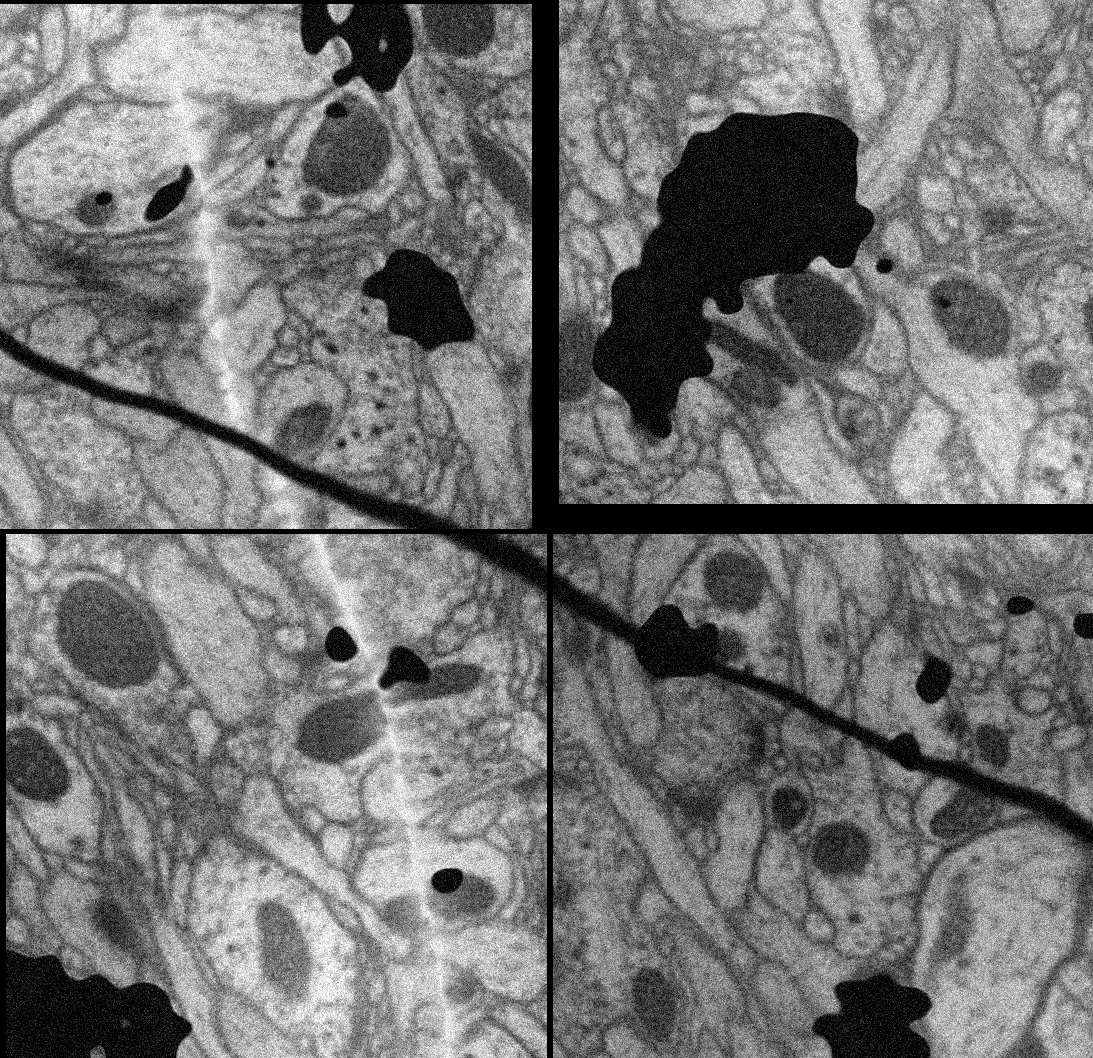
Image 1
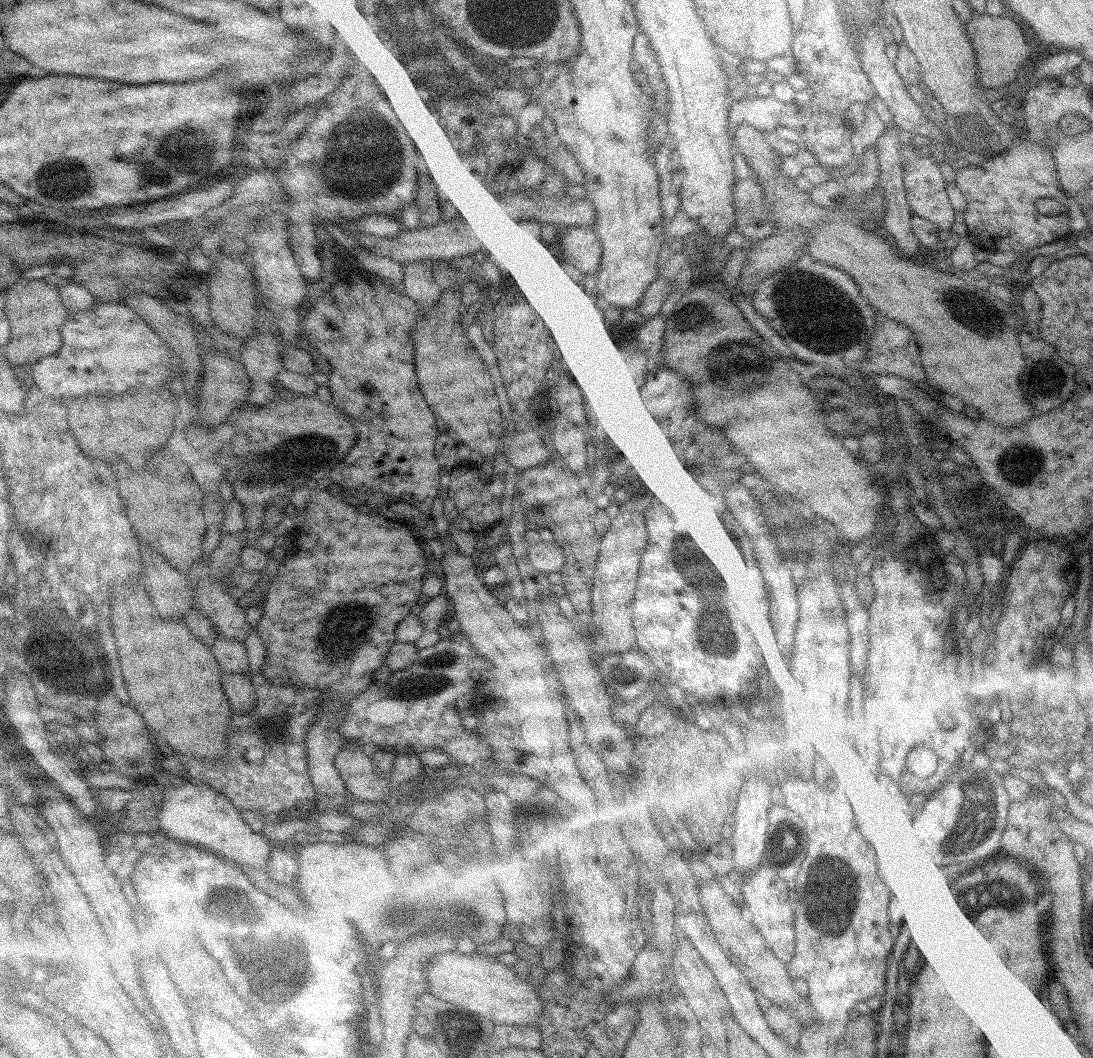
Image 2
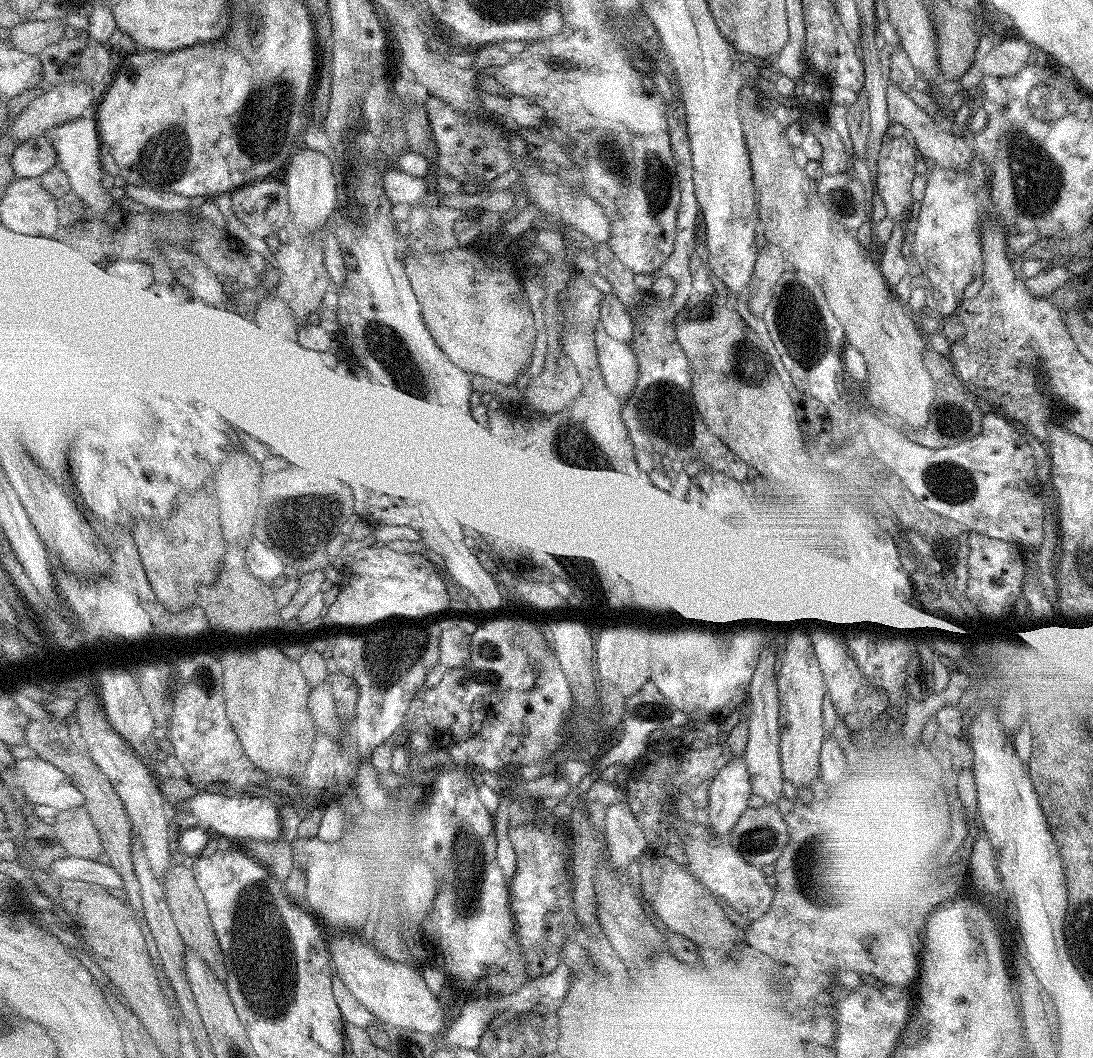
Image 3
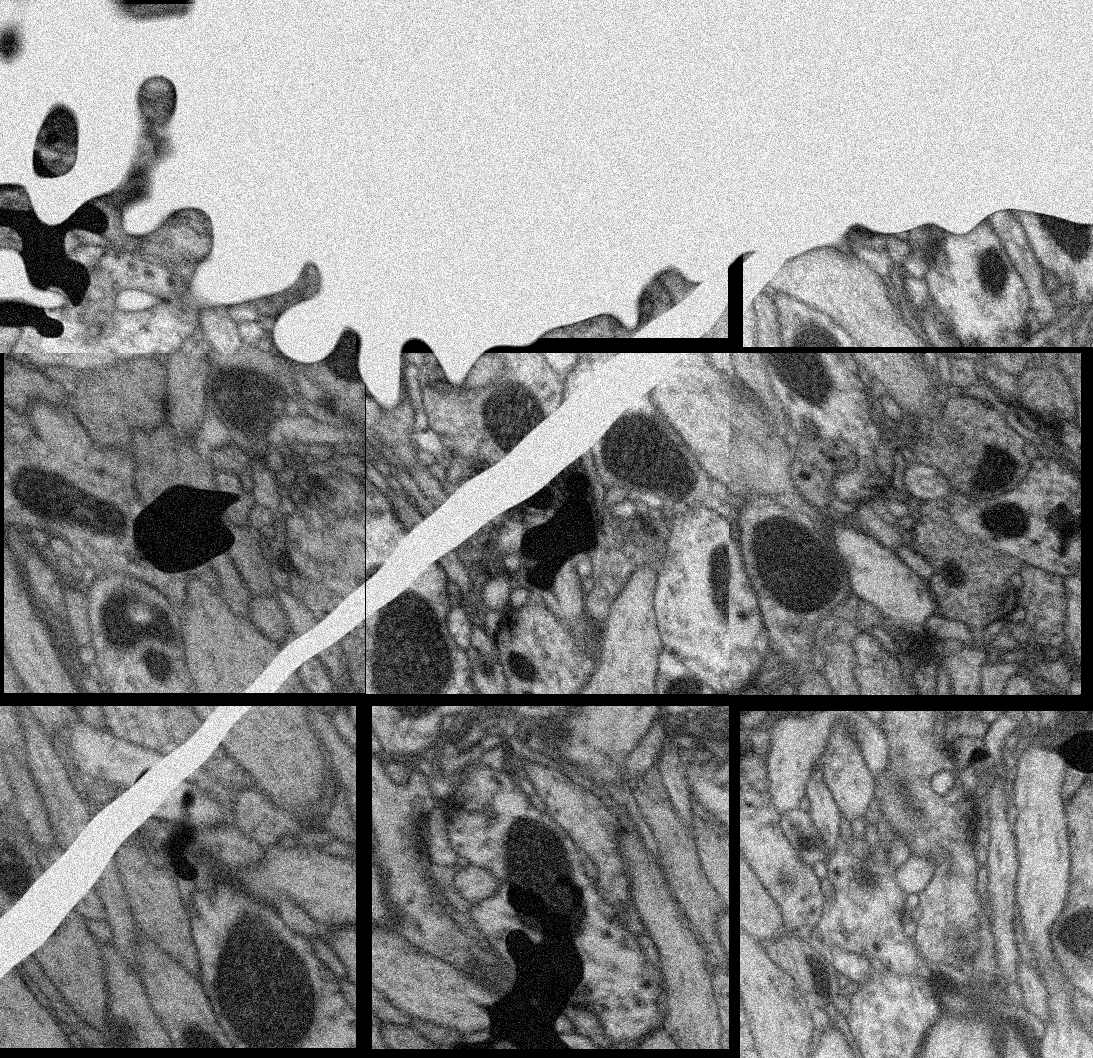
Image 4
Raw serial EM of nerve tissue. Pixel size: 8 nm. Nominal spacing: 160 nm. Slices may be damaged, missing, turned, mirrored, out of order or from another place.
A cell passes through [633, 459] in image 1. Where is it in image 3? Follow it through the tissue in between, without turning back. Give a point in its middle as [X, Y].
[621, 371]

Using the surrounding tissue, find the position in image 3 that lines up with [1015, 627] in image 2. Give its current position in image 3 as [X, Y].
[978, 603]

